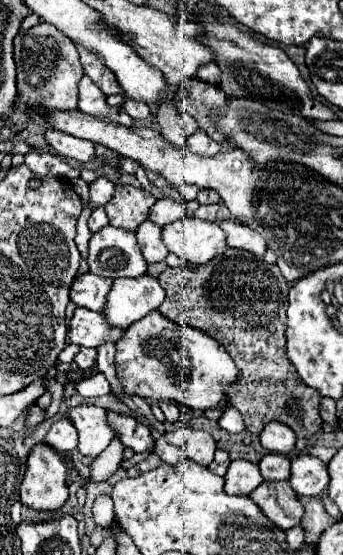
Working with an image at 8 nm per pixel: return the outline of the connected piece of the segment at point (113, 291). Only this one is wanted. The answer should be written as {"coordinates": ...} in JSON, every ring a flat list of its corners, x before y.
{"coordinates":[[148,274,138,278,116,278,106,296,102,316,112,328,126,330,132,322,156,310,164,298,164,288]]}

